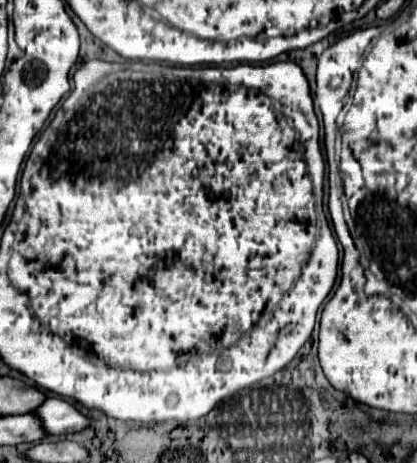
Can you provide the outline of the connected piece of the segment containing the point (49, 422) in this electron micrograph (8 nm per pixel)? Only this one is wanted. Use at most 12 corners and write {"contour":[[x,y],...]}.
{"contour":[[48,399],[38,413],[50,435],[68,435],[90,427],[64,399]]}

